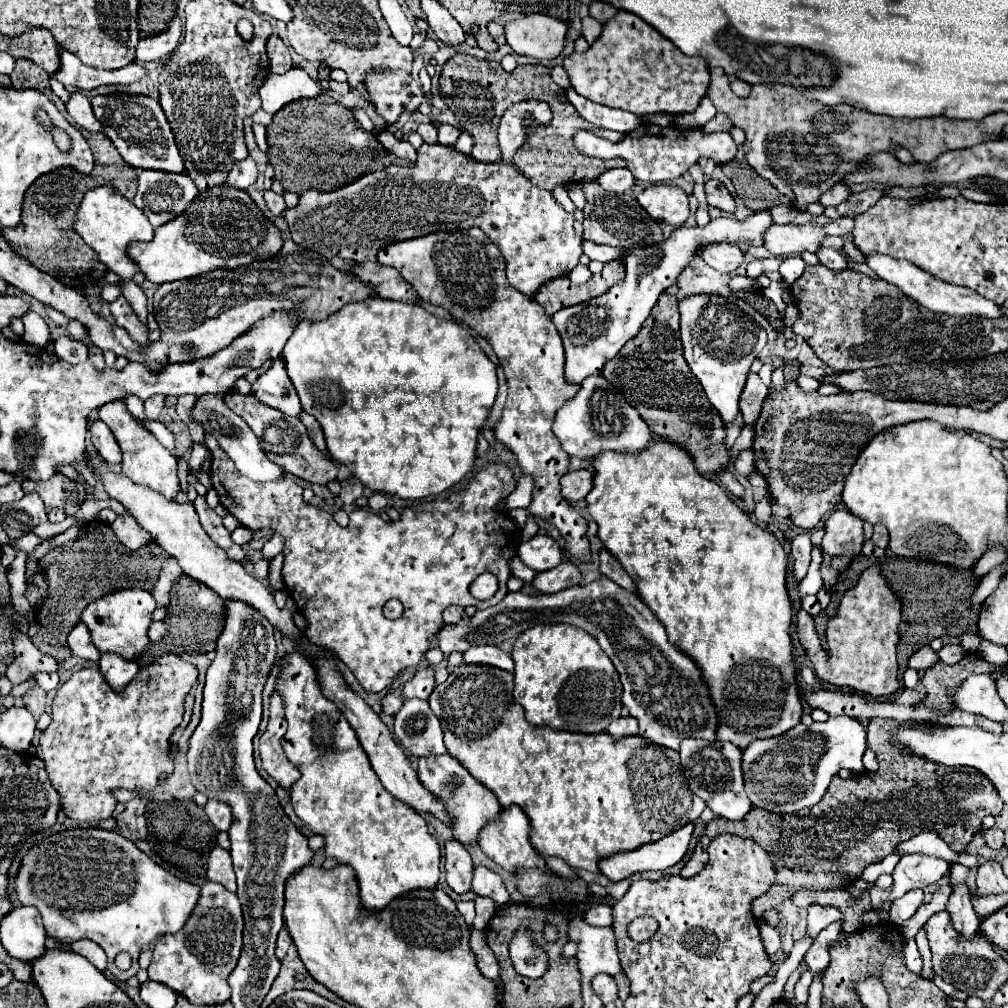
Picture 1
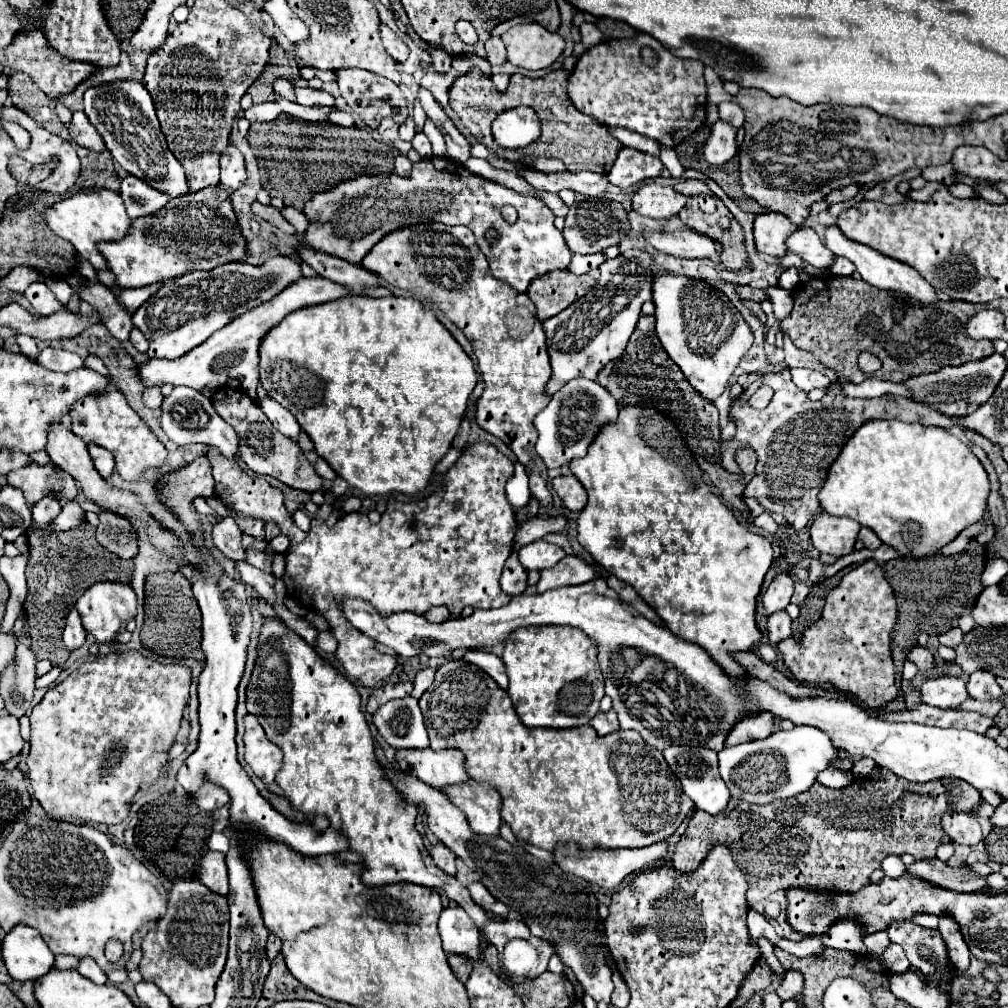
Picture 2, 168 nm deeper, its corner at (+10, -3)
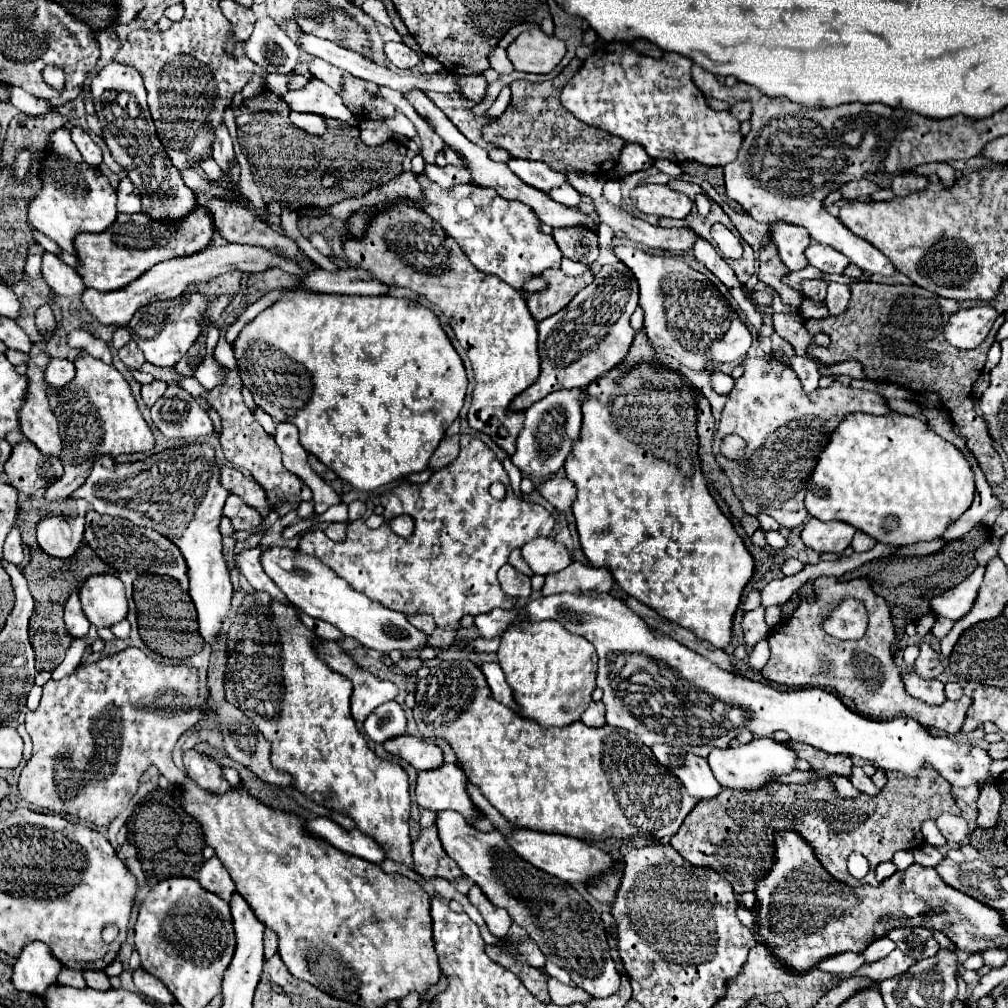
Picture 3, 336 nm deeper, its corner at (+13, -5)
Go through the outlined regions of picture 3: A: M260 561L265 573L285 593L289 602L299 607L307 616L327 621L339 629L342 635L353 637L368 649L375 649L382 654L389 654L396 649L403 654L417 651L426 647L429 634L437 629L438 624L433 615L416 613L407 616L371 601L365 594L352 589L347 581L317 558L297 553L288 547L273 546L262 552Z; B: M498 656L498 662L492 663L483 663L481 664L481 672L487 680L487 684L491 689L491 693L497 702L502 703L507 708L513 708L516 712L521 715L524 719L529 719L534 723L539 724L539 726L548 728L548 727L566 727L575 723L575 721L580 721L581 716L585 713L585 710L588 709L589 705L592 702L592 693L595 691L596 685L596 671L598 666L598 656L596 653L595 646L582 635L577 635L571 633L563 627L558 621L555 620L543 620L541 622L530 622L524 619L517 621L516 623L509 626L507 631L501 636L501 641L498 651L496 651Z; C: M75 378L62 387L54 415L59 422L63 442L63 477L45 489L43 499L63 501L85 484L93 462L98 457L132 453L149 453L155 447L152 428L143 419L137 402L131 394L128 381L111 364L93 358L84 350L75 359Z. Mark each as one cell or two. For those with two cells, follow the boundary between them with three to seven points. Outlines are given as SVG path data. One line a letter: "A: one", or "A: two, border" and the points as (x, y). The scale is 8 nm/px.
A: two, border (408, 616), (407, 618), (415, 626), (428, 634)
B: two, border (498, 661), (506, 683), (511, 689), (512, 698), (518, 711)
C: one

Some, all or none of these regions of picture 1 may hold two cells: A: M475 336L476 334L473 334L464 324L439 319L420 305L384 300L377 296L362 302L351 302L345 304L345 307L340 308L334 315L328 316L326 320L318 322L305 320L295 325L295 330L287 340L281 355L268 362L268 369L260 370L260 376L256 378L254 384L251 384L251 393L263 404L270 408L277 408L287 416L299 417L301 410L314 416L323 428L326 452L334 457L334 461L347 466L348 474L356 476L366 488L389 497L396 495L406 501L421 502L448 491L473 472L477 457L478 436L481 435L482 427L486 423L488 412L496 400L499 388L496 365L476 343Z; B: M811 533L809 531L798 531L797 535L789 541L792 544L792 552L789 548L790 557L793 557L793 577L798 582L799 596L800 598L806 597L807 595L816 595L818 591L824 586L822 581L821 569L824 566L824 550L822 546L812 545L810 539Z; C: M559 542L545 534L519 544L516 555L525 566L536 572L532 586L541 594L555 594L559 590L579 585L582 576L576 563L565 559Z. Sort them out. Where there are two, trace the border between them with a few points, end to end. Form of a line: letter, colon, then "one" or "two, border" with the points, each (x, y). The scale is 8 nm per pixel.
A: two, border (281, 354), (286, 374), (297, 392), (303, 409)
B: two, border (813, 547), (810, 553), (810, 563), (799, 583)
C: two, border (564, 558), (553, 567), (537, 573)

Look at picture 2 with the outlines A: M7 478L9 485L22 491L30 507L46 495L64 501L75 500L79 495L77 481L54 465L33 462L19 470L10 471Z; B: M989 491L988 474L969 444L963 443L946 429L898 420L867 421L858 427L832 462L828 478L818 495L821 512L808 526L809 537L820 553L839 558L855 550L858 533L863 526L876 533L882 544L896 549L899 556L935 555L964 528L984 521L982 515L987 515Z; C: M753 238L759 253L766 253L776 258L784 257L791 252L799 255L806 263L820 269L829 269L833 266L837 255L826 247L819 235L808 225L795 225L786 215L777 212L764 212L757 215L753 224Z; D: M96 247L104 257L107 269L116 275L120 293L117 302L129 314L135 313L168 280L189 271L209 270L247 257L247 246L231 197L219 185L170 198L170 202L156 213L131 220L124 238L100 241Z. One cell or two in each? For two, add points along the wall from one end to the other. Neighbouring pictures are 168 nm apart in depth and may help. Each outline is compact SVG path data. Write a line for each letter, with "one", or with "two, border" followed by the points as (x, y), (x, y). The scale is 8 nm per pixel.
A: one
B: two, border (821, 510), (836, 516), (847, 516), (862, 525)
C: two, border (799, 226), (785, 240), (789, 251)
D: two, border (164, 282), (158, 281), (143, 286), (119, 288)

